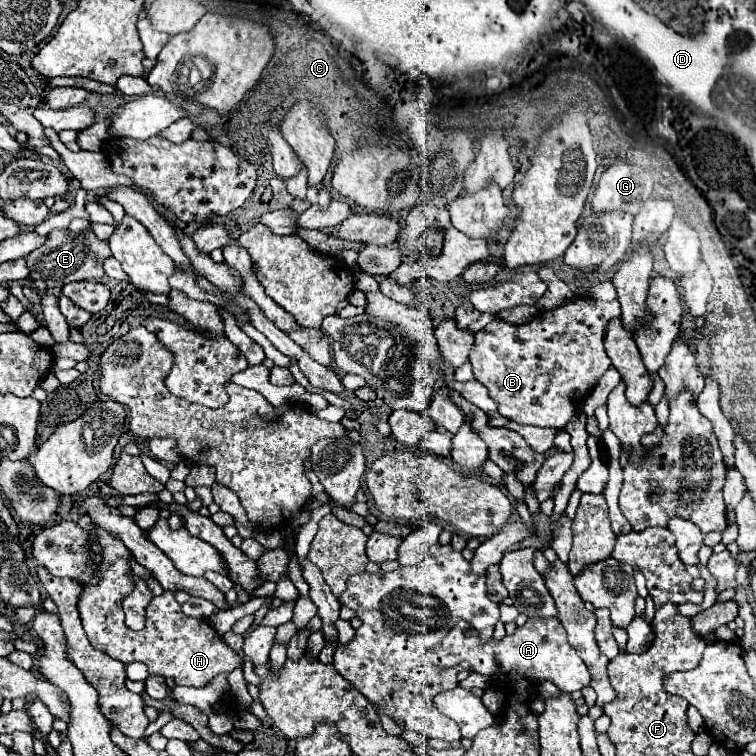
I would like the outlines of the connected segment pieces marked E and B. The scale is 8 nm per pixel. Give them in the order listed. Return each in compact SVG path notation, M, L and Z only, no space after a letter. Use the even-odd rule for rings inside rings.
M55 229L47 235L47 241L27 255L27 265L31 269L31 281L45 281L49 289L61 289L73 281L97 281L105 277L103 261L111 255L107 241L99 239L91 229L85 233L69 233L67 229Z
M577 297L553 311L541 311L541 315L533 317L529 323L523 325L511 325L497 317L487 327L475 333L475 345L469 357L473 375L489 389L489 397L497 403L497 411L501 413L501 417L521 425L563 429L579 409L581 399L609 369L609 357L603 347L603 337L607 323L619 315L619 301L597 301L591 297Z

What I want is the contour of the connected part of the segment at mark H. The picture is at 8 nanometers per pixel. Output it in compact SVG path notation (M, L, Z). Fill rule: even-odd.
M97 527L97 541L93 549L101 553L101 565L97 585L85 585L79 601L79 613L83 619L85 633L91 645L121 663L141 661L149 667L149 675L161 675L163 679L173 679L175 685L205 687L219 673L229 675L233 669L243 665L243 659L223 643L223 639L211 629L207 619L191 619L183 615L181 605L175 601L171 591L165 591L147 607L147 623L141 631L131 631L125 625L125 615L121 609L121 599L133 589L133 579L129 577L131 553L121 541L111 537L105 529Z

